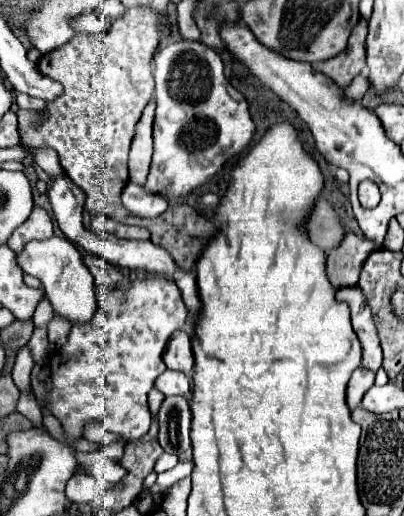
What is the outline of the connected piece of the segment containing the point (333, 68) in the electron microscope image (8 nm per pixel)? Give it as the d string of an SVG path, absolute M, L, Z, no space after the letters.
M362 18L352 30L348 48L344 52L340 52L330 60L314 62L312 66L318 72L330 76L334 82L338 82L338 86L346 88L352 82L352 78L360 74L366 66L366 34L368 34L368 20Z

